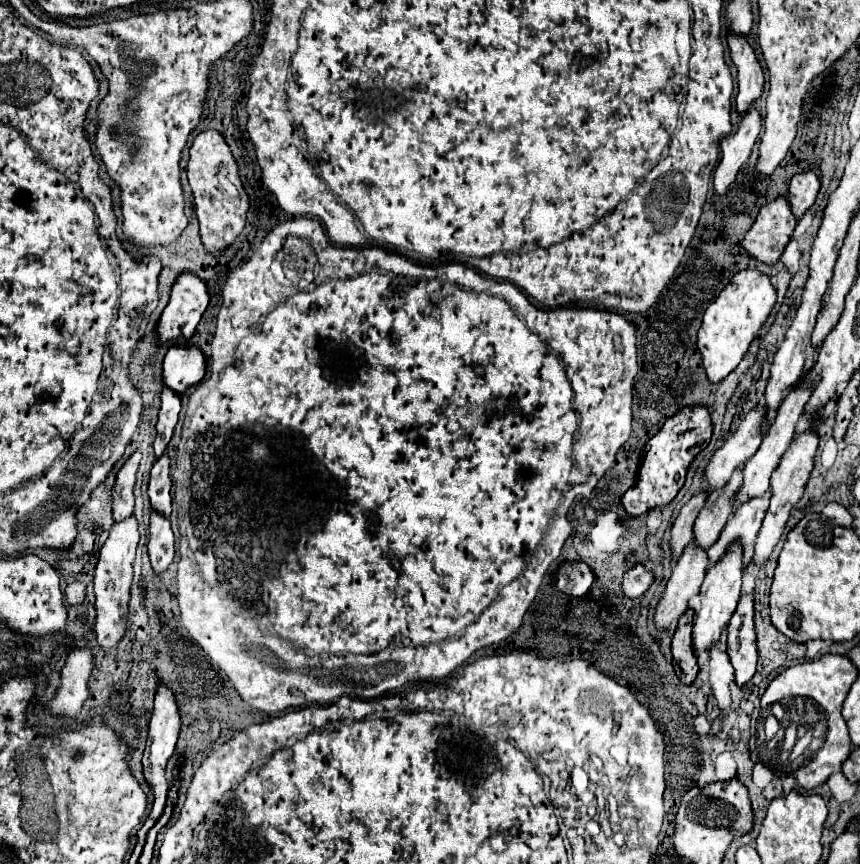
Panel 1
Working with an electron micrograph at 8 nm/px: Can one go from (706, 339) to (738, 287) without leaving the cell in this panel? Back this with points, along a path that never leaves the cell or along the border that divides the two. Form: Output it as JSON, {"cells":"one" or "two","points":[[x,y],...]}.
{"cells":"one","points":[[727,313]]}

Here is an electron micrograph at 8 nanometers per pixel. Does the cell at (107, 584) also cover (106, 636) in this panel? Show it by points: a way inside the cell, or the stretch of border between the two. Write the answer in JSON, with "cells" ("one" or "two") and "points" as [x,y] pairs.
{"cells":"one","points":[[110,590]]}

